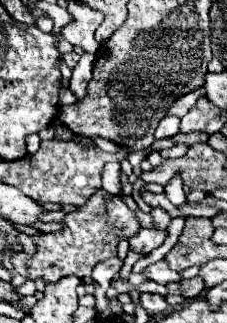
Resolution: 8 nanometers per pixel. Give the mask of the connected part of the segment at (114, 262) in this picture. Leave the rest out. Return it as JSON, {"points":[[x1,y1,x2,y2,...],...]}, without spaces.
{"points":[[119,257,107,259,107,261,99,263,99,265,93,269,93,281,95,281,99,287,107,289,107,287,109,287,109,283,113,281,115,273,117,273,121,267,123,267,123,261,121,261]]}

